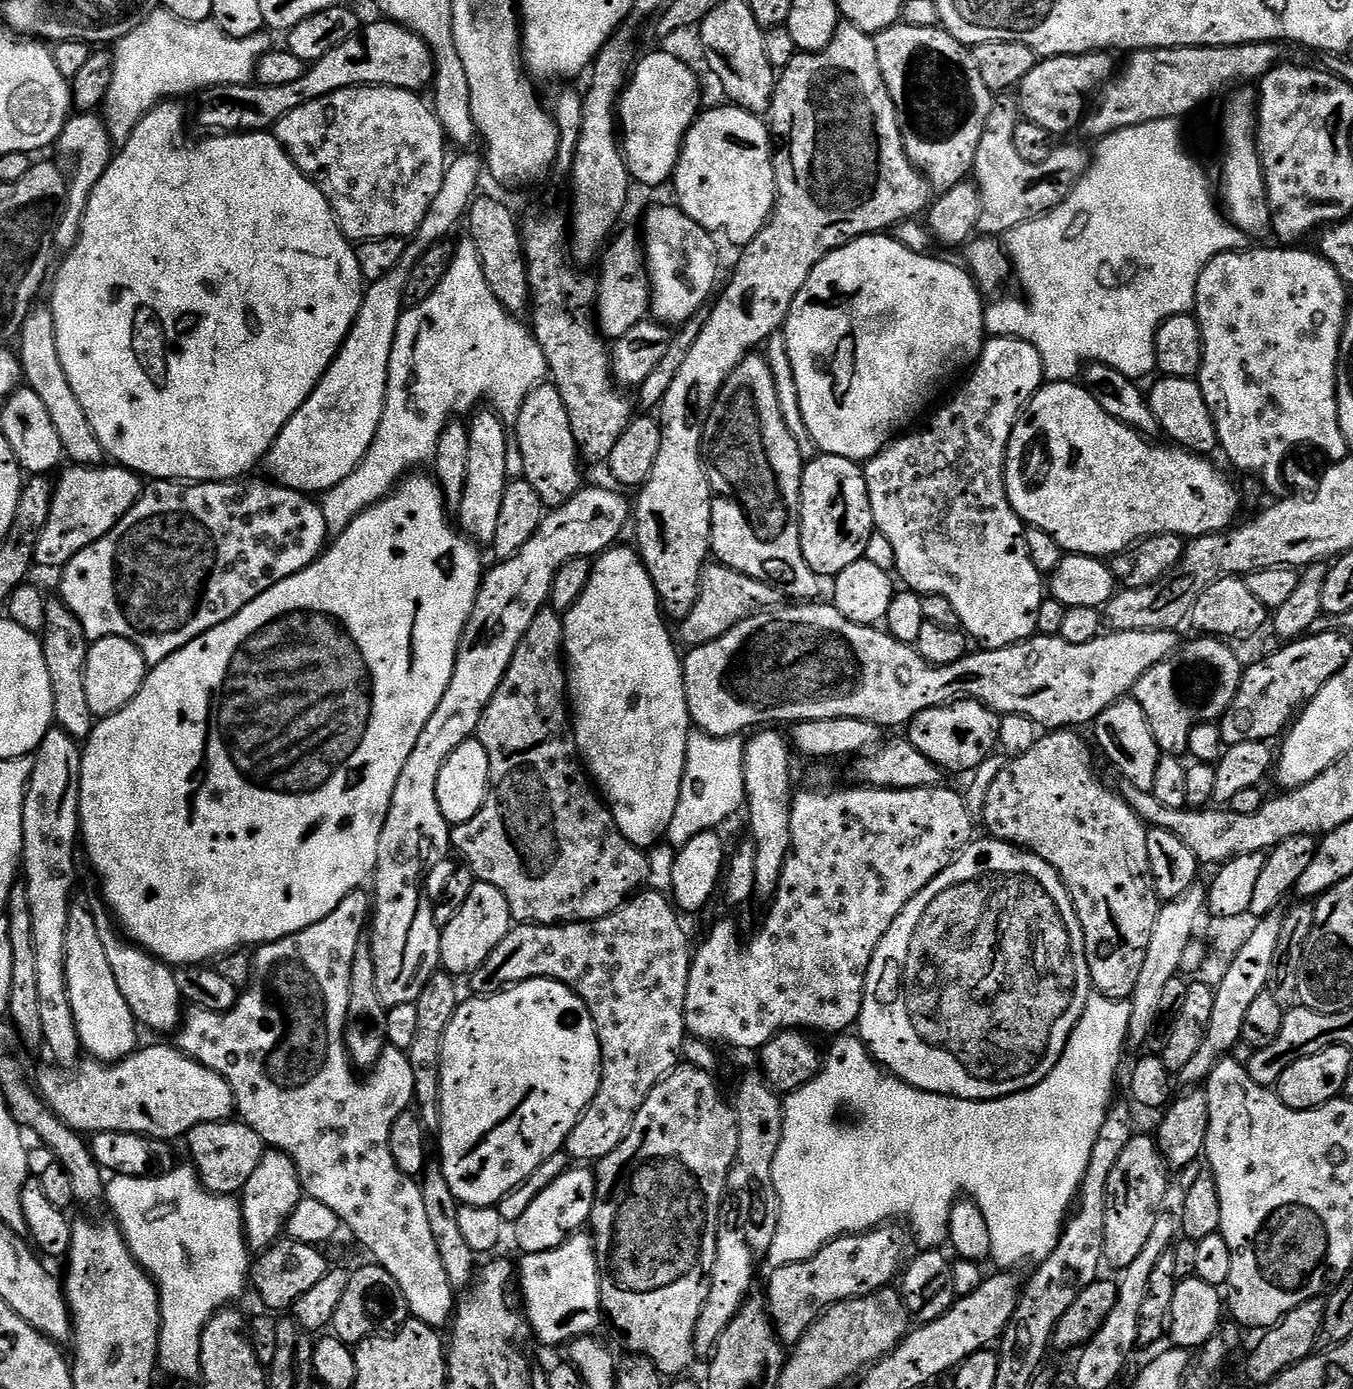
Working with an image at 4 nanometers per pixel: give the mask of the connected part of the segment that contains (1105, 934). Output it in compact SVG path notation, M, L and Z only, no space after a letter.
M1049 731L1041 735L1034 750L1011 757L986 794L982 823L988 827L991 839L1005 840L1025 852L1033 852L1059 874L1082 926L1092 988L1111 1000L1131 1001L1134 986L1138 986L1138 974L1142 974L1142 962L1146 962L1154 918L1158 918L1162 903L1150 874L1150 854L1146 850L1149 829L1119 791L1111 792L1100 781L1092 761L1093 745L1089 741L1088 745L1076 732L1079 731Z

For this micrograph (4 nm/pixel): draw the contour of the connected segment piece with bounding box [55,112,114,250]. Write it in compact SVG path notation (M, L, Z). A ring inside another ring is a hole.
M76 112L69 115L68 121L58 141L58 149L64 156L72 159L72 172L70 168L70 179L68 181L68 199L64 206L64 216L56 228L57 249L70 250L80 240L80 227L84 221L84 211L88 205L90 194L94 186L106 174L114 155L114 145L108 128L104 125L103 115L96 112Z

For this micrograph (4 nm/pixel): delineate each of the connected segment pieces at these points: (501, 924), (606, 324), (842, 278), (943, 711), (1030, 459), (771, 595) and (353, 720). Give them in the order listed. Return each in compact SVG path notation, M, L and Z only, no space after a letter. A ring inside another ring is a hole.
M477 882L466 897L466 902L462 902L462 910L454 914L449 924L443 925L440 933L440 962L443 971L453 978L471 977L486 962L486 958L490 958L498 942L502 942L502 938L506 938L513 927L510 902L506 902L502 890L498 890L498 886Z
M617 231L602 253L596 281L594 319L603 335L615 342L649 315L652 306L652 281L648 279L646 253L639 231ZM604 260L604 261L603 261Z
M873 234L850 240L846 246L822 258L822 262L814 266L814 270L810 270L810 278L806 278L806 286L798 290L798 298L794 298L790 306L790 314L782 331L786 338L786 350L790 354L790 367L794 369L794 386L798 386L802 418L806 422L806 430L810 430L810 438L814 438L817 449L823 455L841 456L857 462L874 459L887 444L892 443L897 434L903 433L909 427L907 424L935 398L943 380L950 379L960 367L964 367L964 370L971 369L980 359L980 351L986 343L986 300L972 279L972 273L961 265L960 268L948 260L935 260L932 254L906 250L906 246L902 246L902 242L898 242L891 235Z
M959 700L957 704L947 704L941 708L922 710L922 714L918 714L907 724L906 738L914 746L914 750L926 754L926 758L930 758L930 762L934 762L936 767L945 773L965 772L968 774L979 768L982 761L987 760L997 751L1000 722L1001 717L991 708L987 708L985 704L980 704L977 700Z
M1045 383L1034 394L1032 401L1022 409L1010 434L1008 453L1004 463L1004 481L1006 482L1010 506L1018 513L1025 525L1046 530L1046 534L1050 534L1050 538L1054 538L1054 542L1058 542L1058 546L1064 549L1065 553L1097 558L1116 556L1150 536L1174 534L1185 538L1195 538L1215 532L1226 532L1237 523L1236 515L1240 512L1240 496L1236 493L1235 486L1208 461L1211 459L1179 446L1163 448L1162 445L1156 444L1151 448L1144 440L1147 439L1141 433L1135 432L1132 428L1128 428L1122 422L1115 420L1110 414L1106 414L1106 410L1102 410L1102 406L1098 406L1098 402L1094 402L1094 398L1079 383Z
M719 562L709 563L700 577L698 602L694 602L694 610L690 610L690 614L679 625L680 636L688 646L714 642L722 638L722 634L729 632L738 622L755 616L757 612L777 607L781 600L779 590L766 582L758 582L758 578L750 578Z
M409 475L396 485L392 495L366 509L362 515L356 516L350 522L345 532L335 537L334 543L321 555L316 563L309 568L304 568L298 574L270 586L266 594L258 594L254 602L250 602L234 618L214 626L214 630L206 630L194 642L182 646L170 658L155 665L144 679L142 690L122 710L118 710L112 716L105 716L93 727L92 733L82 748L82 770L80 771L80 835L82 837L82 848L88 851L88 860L92 863L94 871L100 875L100 888L102 899L108 905L115 923L122 929L123 935L127 937L136 947L149 952L151 956L157 956L169 966L204 966L228 952L247 949L249 946L269 944L275 940L286 938L290 934L298 934L314 922L326 918L350 894L355 888L361 887L364 879L371 877L376 871L376 855L378 854L378 838L382 834L382 826L386 822L386 814L390 810L390 802L394 798L394 786L398 786L398 774L402 774L402 766L406 766L406 758L410 758L410 750L414 750L414 742L418 742L418 734L430 722L430 714L438 710L438 702L442 702L442 694L446 694L446 686L450 686L450 678L454 674L454 662L458 654L460 639L464 628L468 624L470 614L474 610L476 595L482 583L482 567L480 568L481 549L467 535L461 534L448 521L449 509L444 503L444 496L440 493L440 486L431 475L416 476Z

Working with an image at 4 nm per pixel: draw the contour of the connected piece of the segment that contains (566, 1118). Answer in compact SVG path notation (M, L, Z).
M523 980L521 984L513 984L512 987L504 989L503 992L496 992L493 996L476 996L471 999L465 999L456 1009L454 1018L446 1030L446 1038L442 1042L438 1163L444 1171L446 1182L450 1182L450 1190L454 1190L456 1199L461 1204L496 1206L502 1198L506 1198L506 1194L510 1194L518 1185L526 1182L526 1178L530 1178L530 1174L534 1174L534 1170L538 1170L538 1166L542 1166L546 1158L563 1149L570 1130L574 1130L600 1085L600 1043L594 1018L586 1002L582 1002L578 993L557 980Z

